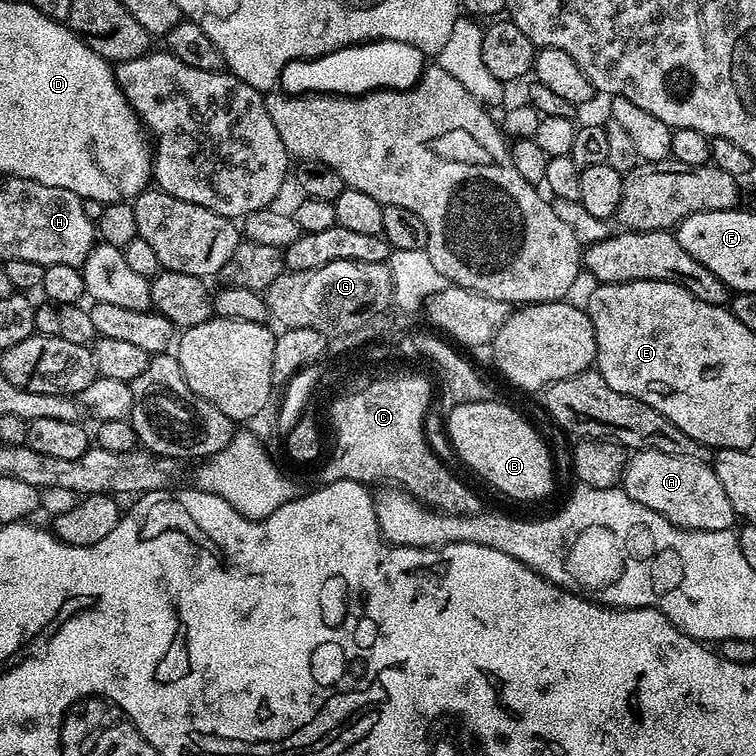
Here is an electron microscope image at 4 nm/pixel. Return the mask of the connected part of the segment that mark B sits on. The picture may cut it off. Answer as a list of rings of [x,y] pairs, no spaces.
[[[499,398],[483,400],[482,402],[462,402],[461,404],[453,403],[452,409],[446,412],[447,433],[450,443],[452,443],[455,455],[458,457],[459,463],[462,462],[472,472],[477,472],[486,483],[492,488],[497,488],[504,496],[509,496],[512,500],[544,500],[552,492],[552,456],[548,453],[548,448],[544,445],[542,437],[536,433],[536,428],[523,416],[520,412],[515,412],[508,404],[503,404]]]

